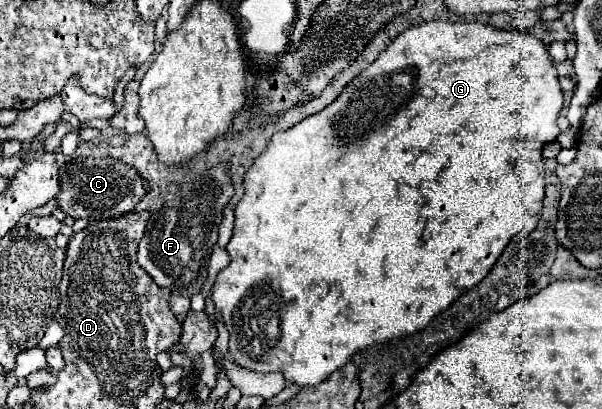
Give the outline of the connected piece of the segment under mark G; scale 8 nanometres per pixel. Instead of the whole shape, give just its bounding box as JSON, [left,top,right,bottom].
[213,22,563,386]

